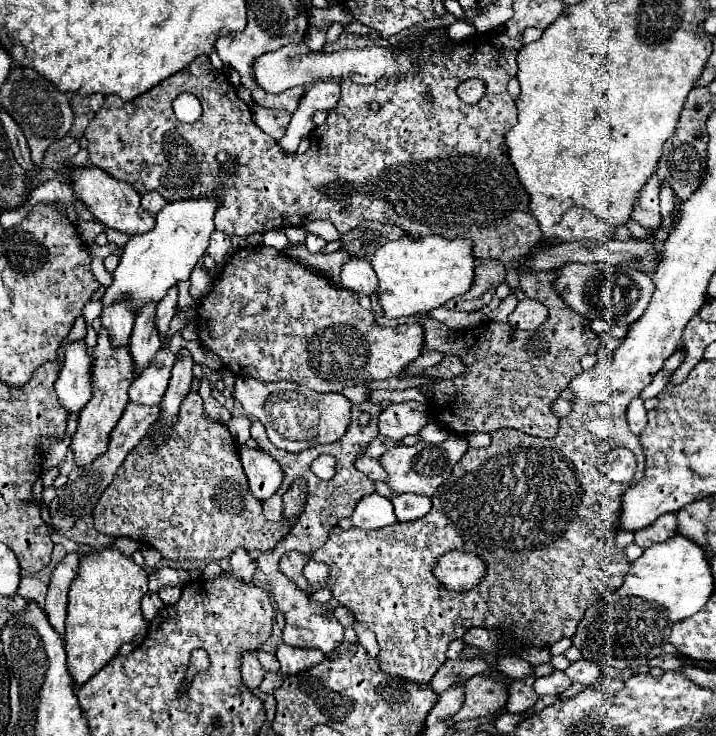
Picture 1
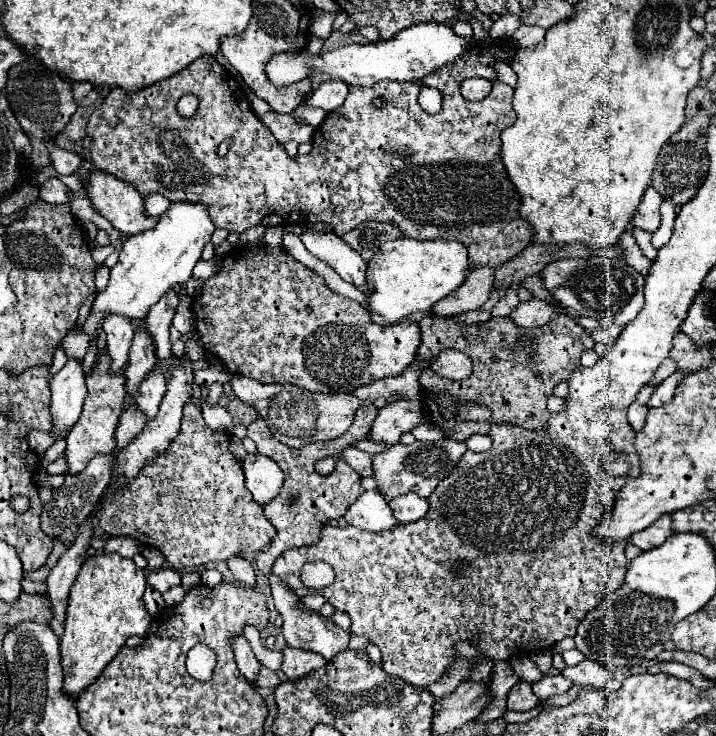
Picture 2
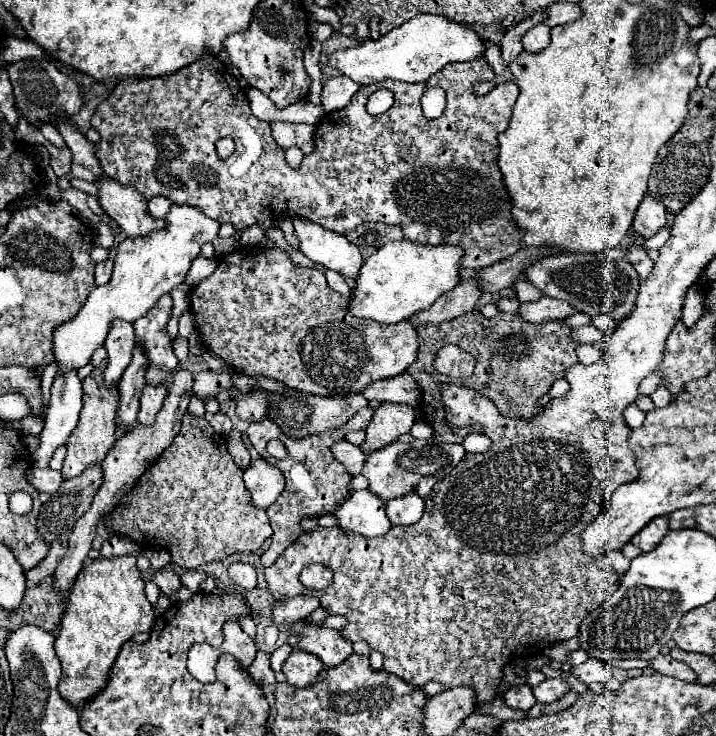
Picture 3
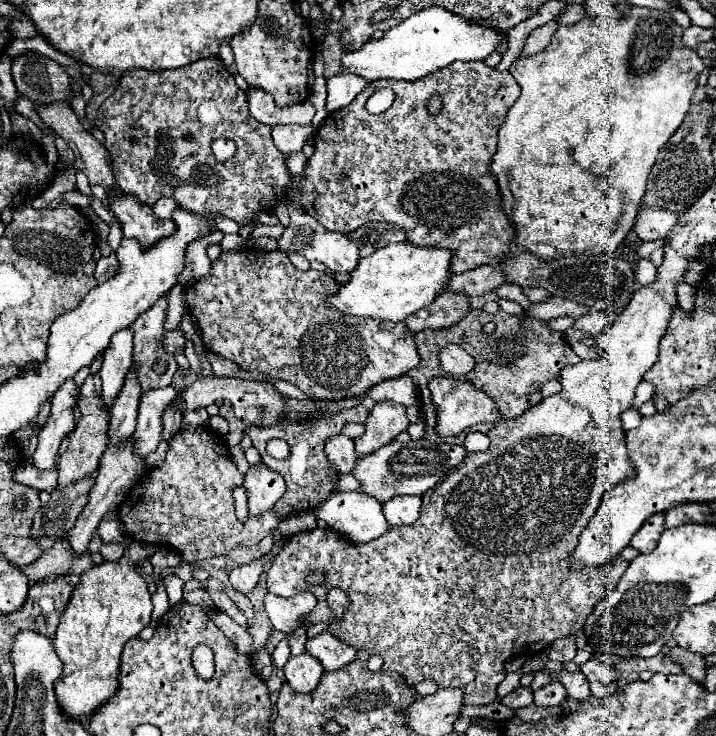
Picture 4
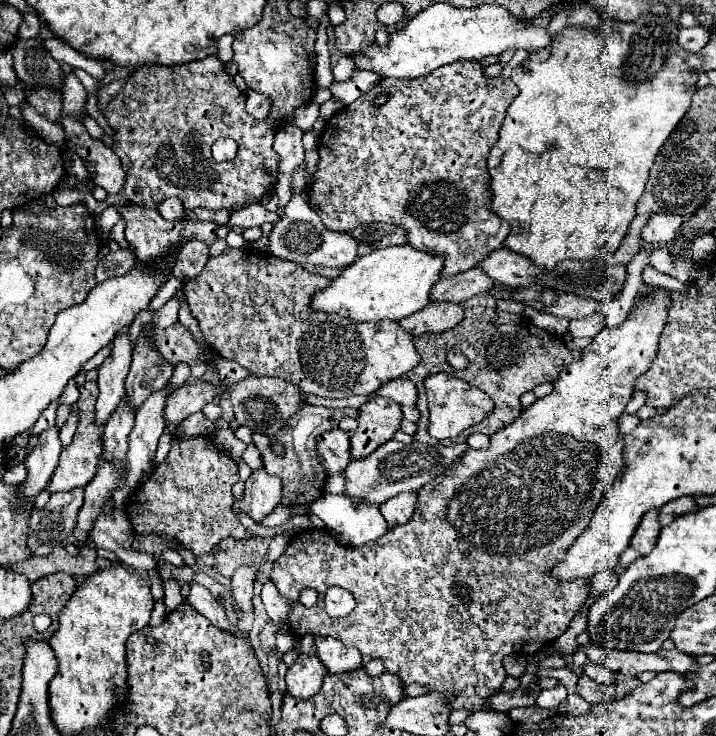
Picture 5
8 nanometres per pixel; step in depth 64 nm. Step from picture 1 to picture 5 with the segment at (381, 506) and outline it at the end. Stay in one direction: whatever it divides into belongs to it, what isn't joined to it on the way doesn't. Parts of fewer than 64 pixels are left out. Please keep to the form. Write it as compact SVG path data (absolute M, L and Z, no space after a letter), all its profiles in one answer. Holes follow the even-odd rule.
M324 494L310 506L310 512L316 514L320 520L324 520L326 528L338 538L338 542L348 544L348 546L362 546L366 542L380 538L388 530L388 524L384 520L384 516L380 514L378 504L360 502L346 494Z

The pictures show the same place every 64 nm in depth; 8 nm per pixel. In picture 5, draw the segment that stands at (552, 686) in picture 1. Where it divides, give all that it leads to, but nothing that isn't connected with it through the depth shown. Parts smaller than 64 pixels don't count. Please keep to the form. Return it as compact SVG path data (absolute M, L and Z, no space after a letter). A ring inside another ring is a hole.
M554 686L548 690L542 690L540 696L536 698L536 704L540 708L558 708L566 700L566 688L564 686Z

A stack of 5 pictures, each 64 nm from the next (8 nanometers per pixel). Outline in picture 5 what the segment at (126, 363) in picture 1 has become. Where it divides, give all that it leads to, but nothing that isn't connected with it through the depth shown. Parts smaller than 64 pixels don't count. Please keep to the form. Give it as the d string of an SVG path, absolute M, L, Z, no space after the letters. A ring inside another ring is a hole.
M84 382L84 386L80 386L78 390L80 390L80 398L78 398L76 406L78 406L80 422L78 422L76 434L72 438L72 444L68 448L64 448L60 454L58 468L56 468L56 472L48 484L50 492L62 492L62 490L72 490L76 486L86 486L88 480L92 480L92 476L96 474L100 458L102 458L102 426L96 424L96 418L94 418L98 384L96 382Z

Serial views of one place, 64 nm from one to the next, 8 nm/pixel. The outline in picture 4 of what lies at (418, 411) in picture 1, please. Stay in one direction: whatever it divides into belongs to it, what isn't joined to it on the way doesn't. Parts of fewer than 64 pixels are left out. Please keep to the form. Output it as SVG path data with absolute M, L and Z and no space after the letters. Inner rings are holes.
M378 402L366 420L364 436L356 440L358 456L362 458L362 456L390 444L392 440L396 440L396 436L400 432L404 432L408 428L408 424L410 424L410 420L408 420L406 408L402 404Z

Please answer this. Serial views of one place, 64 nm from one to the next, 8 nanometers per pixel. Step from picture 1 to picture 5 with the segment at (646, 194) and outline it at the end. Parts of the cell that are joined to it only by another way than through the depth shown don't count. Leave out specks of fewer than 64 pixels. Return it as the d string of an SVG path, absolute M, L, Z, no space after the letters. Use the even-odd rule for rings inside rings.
M652 214L646 222L646 226L642 228L642 240L646 244L654 244L654 246L670 244L672 236L676 236L682 222L684 222L684 218L676 216L676 214Z

